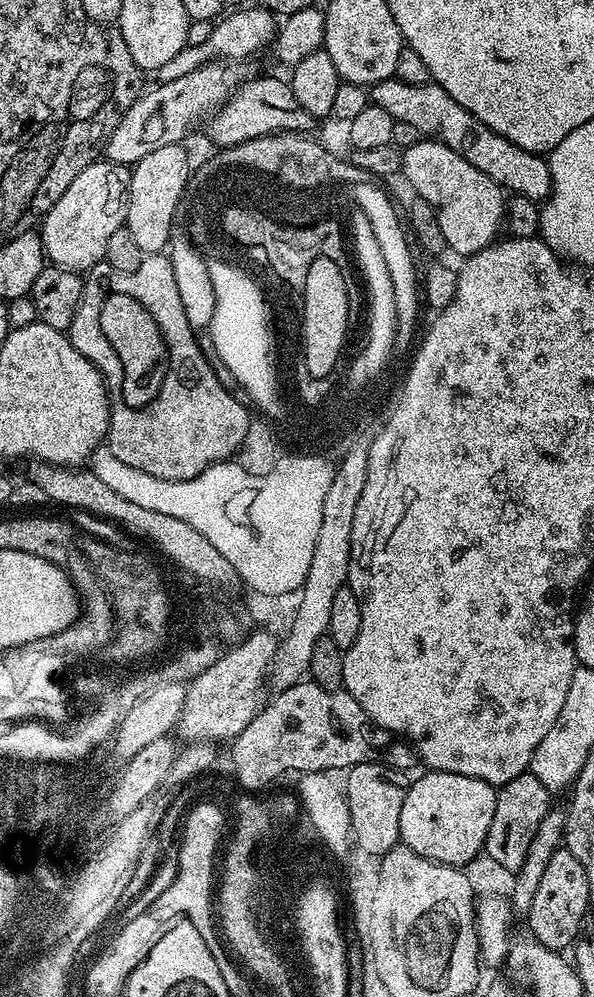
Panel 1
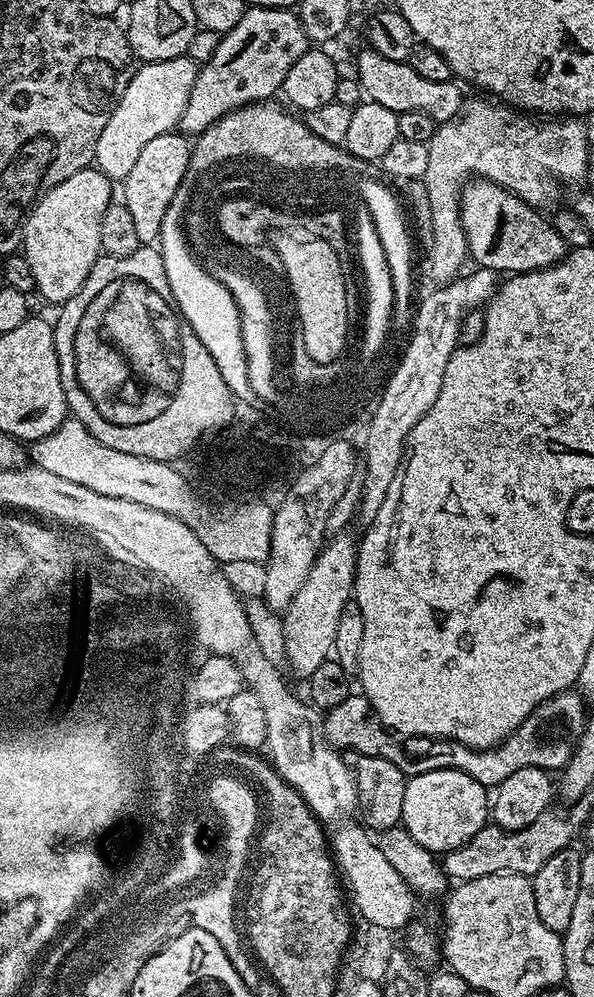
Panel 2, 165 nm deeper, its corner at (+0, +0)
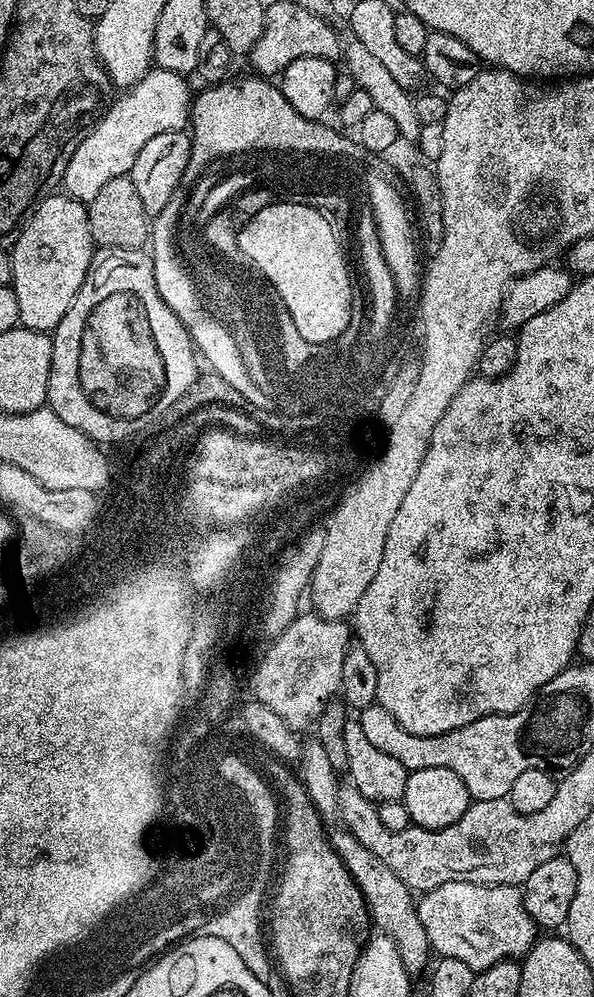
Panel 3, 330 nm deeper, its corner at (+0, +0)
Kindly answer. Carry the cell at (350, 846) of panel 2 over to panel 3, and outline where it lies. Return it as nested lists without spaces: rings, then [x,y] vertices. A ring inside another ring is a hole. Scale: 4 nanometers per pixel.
[[[446,882],[433,892],[425,892],[416,905],[418,918],[426,930],[426,938],[433,953],[459,958],[476,972],[494,966],[499,960],[523,958],[538,939],[538,929],[524,905],[524,893],[514,884],[475,884],[474,882]]]

